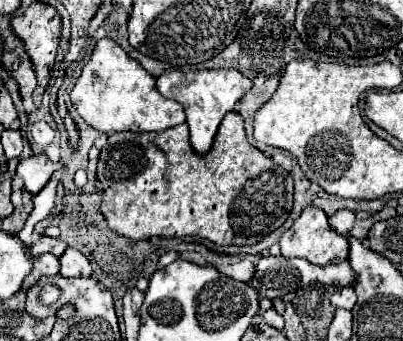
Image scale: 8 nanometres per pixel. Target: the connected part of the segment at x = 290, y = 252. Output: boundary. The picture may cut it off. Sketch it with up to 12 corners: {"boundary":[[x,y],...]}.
{"boundary":[[307,206],[281,236],[285,258],[345,262],[349,242]]}

